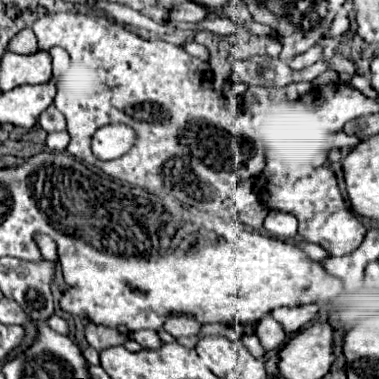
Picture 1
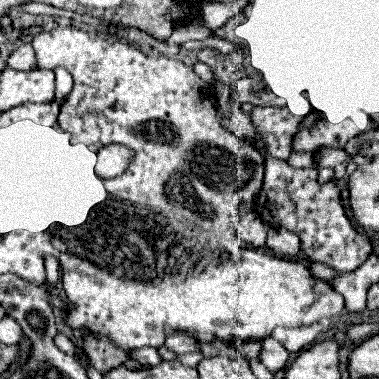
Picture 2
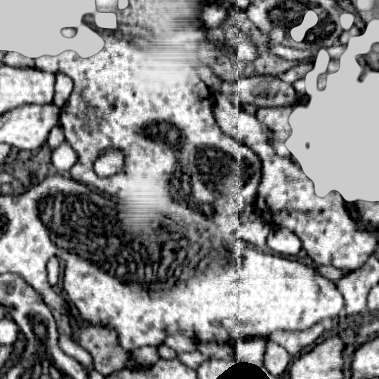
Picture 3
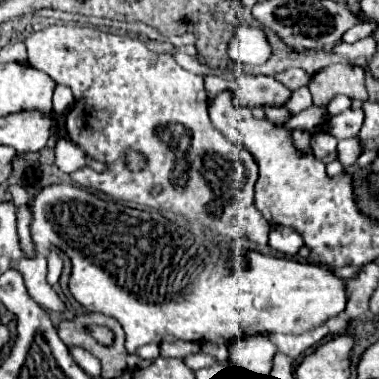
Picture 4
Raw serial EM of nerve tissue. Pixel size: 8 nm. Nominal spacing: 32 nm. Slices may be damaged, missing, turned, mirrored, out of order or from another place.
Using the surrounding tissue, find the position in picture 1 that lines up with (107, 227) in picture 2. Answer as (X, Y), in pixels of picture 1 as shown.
(105, 209)

